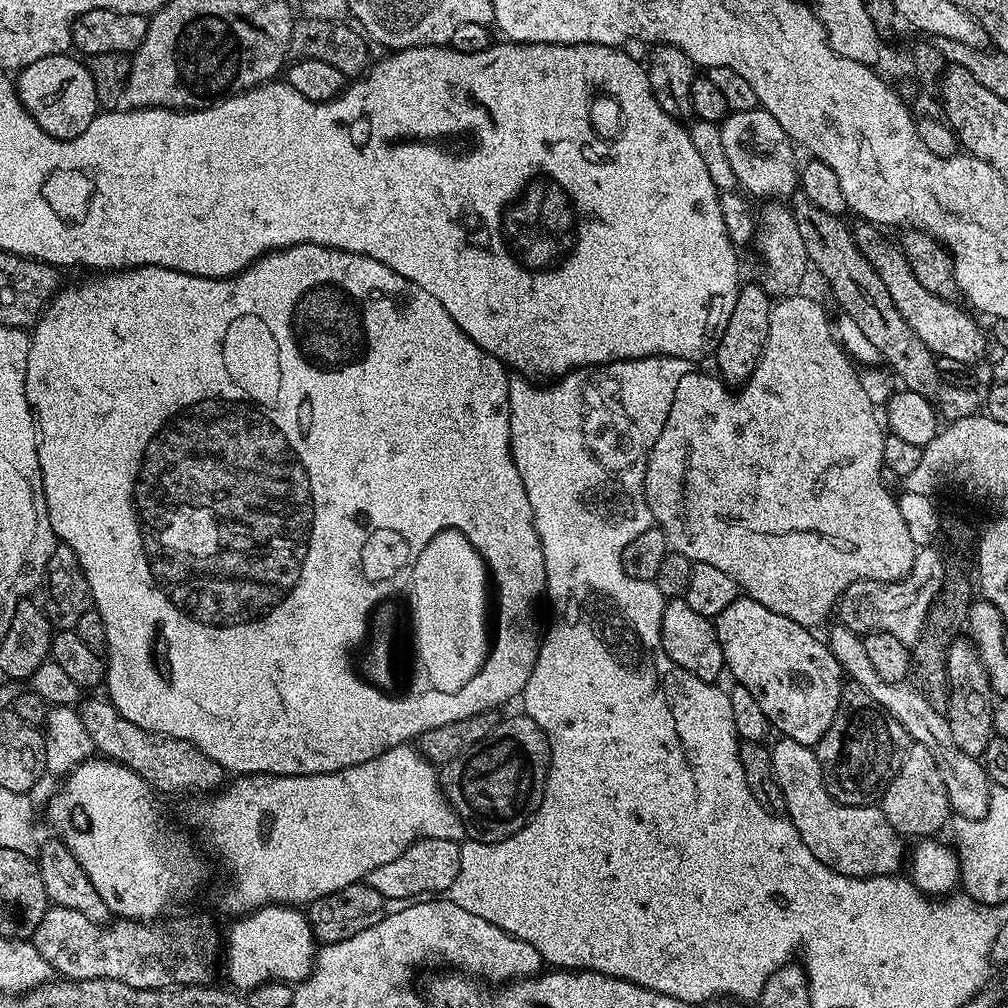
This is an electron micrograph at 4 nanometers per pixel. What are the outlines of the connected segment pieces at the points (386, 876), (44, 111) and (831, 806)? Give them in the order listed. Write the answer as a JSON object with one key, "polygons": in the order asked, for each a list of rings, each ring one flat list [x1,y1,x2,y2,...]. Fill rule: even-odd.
{"polygons":[[[426,836,423,840,416,840,402,854,398,854,398,858,394,858,394,862,386,862,386,866,378,866,378,870,374,870,369,874,366,883,374,886,374,890,378,890,378,894,382,894,385,901,412,902,417,898,427,897,429,894,447,893,444,891,447,888,451,889,455,885,459,869,460,844,455,840,443,840,442,838]],[[72,54,62,56,40,56,38,62,30,62,19,69,20,77,15,77,16,95,20,104,50,134,59,140,73,140,94,122,98,114,94,78,87,63,75,60]],[[777,739,777,744,771,745,772,769,774,778,780,787,780,793,784,795,782,805,787,819,798,830,802,842,818,858,819,862,834,869,838,874,867,877,867,876,891,876,895,877,899,868,906,864,906,848,904,852,905,837,898,835,894,826,886,822,886,814,879,806,867,804,839,804,838,801,828,793,824,785,824,775,820,769,820,763,815,751,807,744,799,744,793,740]]]}

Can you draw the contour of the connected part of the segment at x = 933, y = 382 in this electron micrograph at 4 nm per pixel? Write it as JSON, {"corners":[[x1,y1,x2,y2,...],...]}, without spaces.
{"corners":[[800,188,792,193,790,207,806,245,811,267,817,268,824,275,840,307,839,311,854,318,855,324,859,325,859,329,870,338,871,345,878,350,881,361,891,369,895,379,907,391,935,397,942,383,936,357,926,342,922,342,922,338,918,338,918,334,906,326,906,318,898,314,898,306,894,306,890,290,886,290,882,278,878,278,878,270,874,270,874,266,870,266,870,262,861,254,851,227,848,228,841,217,817,208]]}

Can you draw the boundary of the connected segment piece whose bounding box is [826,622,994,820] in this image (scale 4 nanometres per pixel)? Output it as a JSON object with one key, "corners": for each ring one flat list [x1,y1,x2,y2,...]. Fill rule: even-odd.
{"corners":[[839,622,833,624,834,626,829,630,828,636,826,635,826,643,828,649,834,654,834,658,840,663,841,673,849,681,866,689,870,698,874,698,876,705,883,708,888,715,893,716,906,729,909,737,915,743,926,746,930,750,930,754,934,754,934,758,938,762,938,770,946,782,949,809,959,819,977,820,985,816,990,806,990,794,994,785,989,780,983,763,958,748,953,735,950,734,947,715,934,710,934,706,930,706,930,702,926,702,926,698,919,688,911,683,895,684,894,682,880,680,878,674,874,674,874,670,870,666,870,658,866,658,866,646,863,639,857,633,844,627,843,624]]}

